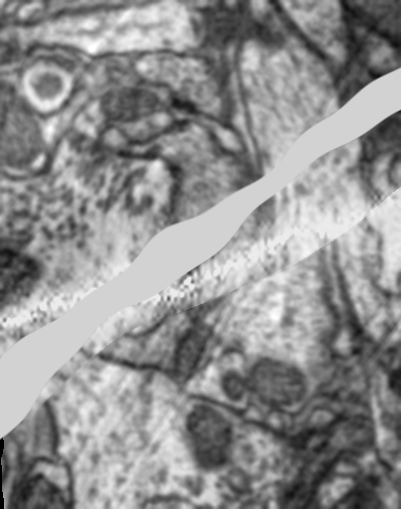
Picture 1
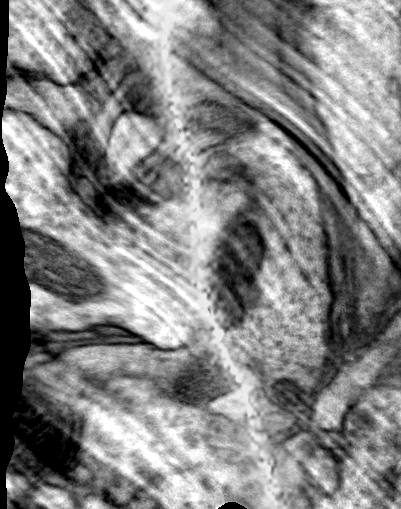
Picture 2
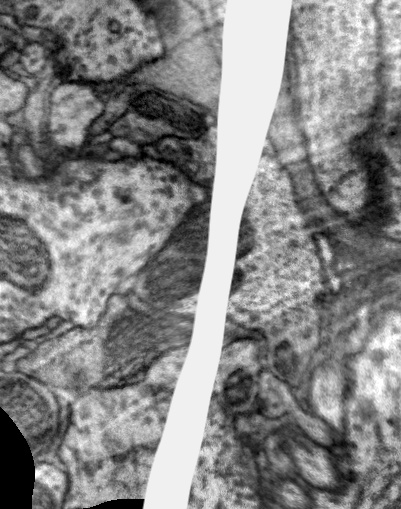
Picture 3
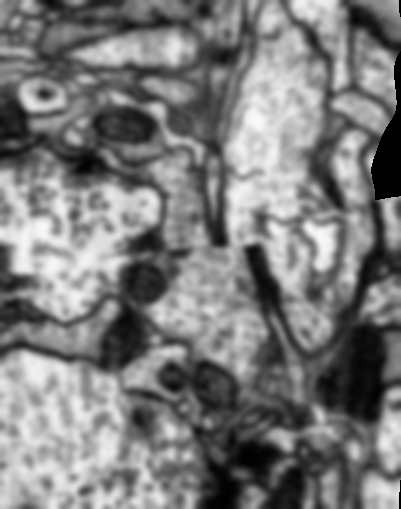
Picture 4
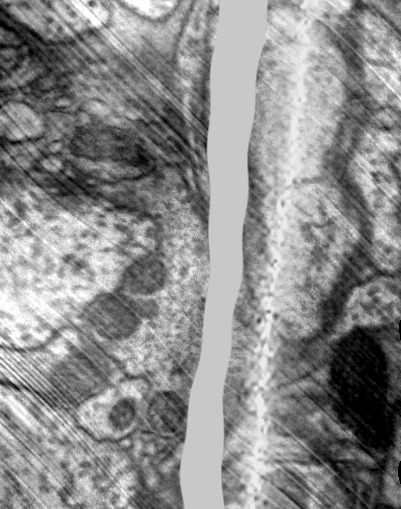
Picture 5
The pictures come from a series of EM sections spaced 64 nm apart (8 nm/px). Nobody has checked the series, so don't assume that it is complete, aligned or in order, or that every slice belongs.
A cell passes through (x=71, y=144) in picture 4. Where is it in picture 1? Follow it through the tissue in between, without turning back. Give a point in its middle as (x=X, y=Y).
(x=85, y=127)

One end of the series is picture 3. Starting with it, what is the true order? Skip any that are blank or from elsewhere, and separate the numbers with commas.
3, 2, 5, 4, 1

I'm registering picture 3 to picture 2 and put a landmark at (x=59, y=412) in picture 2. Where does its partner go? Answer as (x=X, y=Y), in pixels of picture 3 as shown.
(x=41, y=397)

